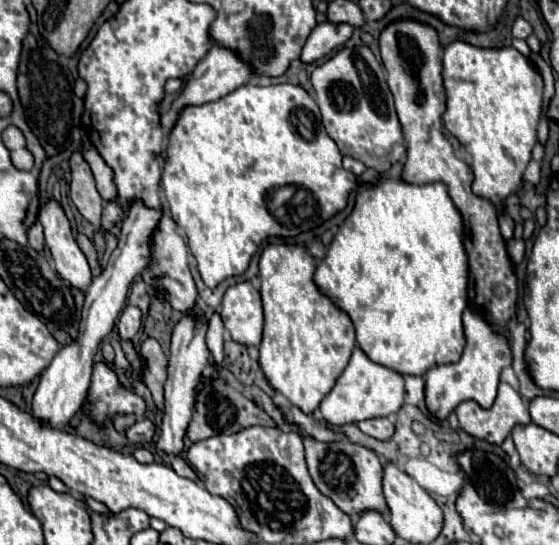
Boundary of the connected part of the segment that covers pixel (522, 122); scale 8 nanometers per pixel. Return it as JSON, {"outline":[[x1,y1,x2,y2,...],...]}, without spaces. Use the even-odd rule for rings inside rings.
{"outline":[[453,41,443,55,443,87,447,97,447,109,443,113,445,129,457,137,461,147,471,155,473,169,473,193,491,201,497,209,503,209,503,201,515,195,523,183,523,171,531,161,531,149,537,141,537,125,541,117,543,77,533,69,531,61,513,47,503,49,479,49,463,41]]}

